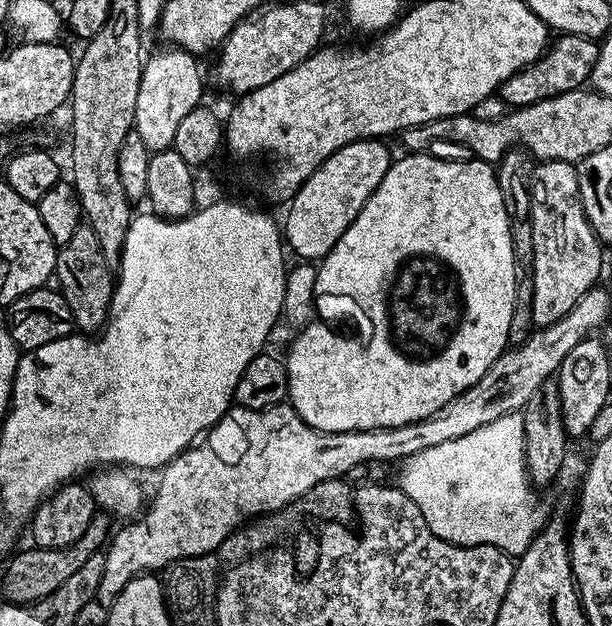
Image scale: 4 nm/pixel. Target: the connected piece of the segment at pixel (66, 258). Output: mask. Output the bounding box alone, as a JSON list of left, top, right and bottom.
[54,226,115,334]

